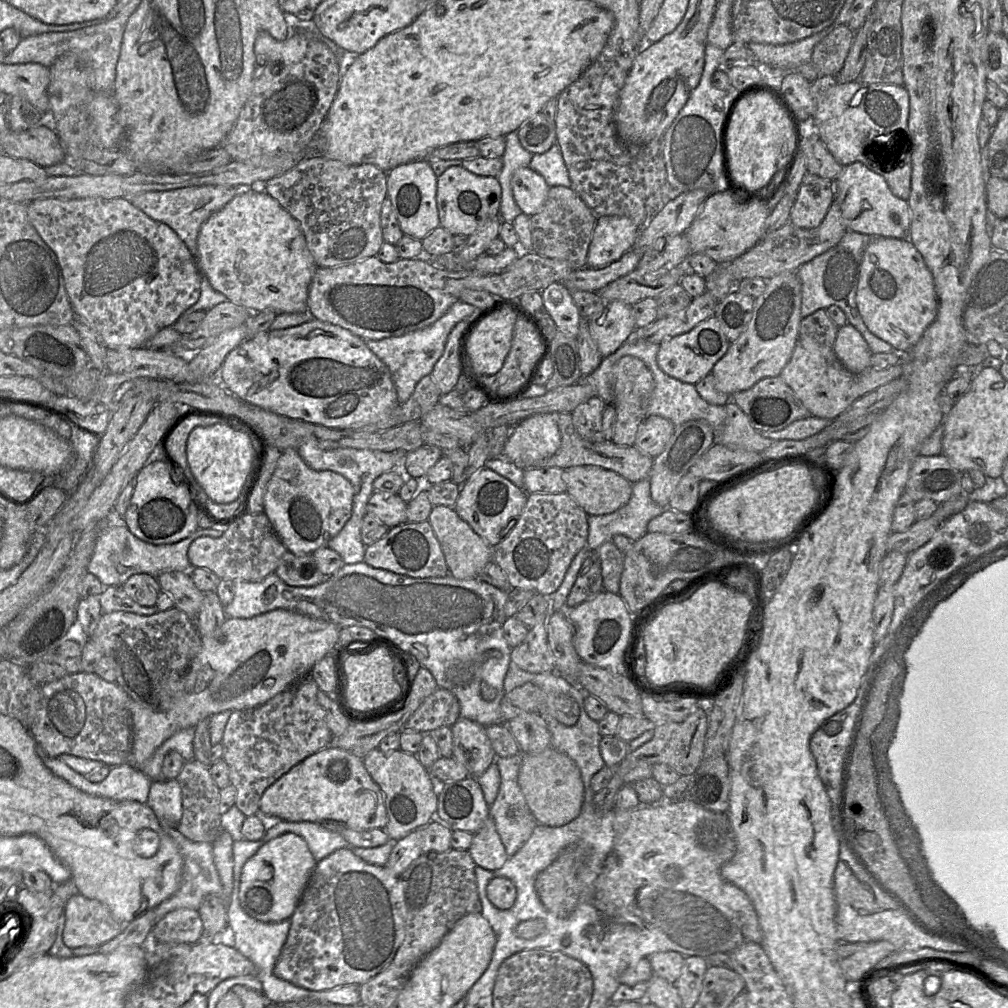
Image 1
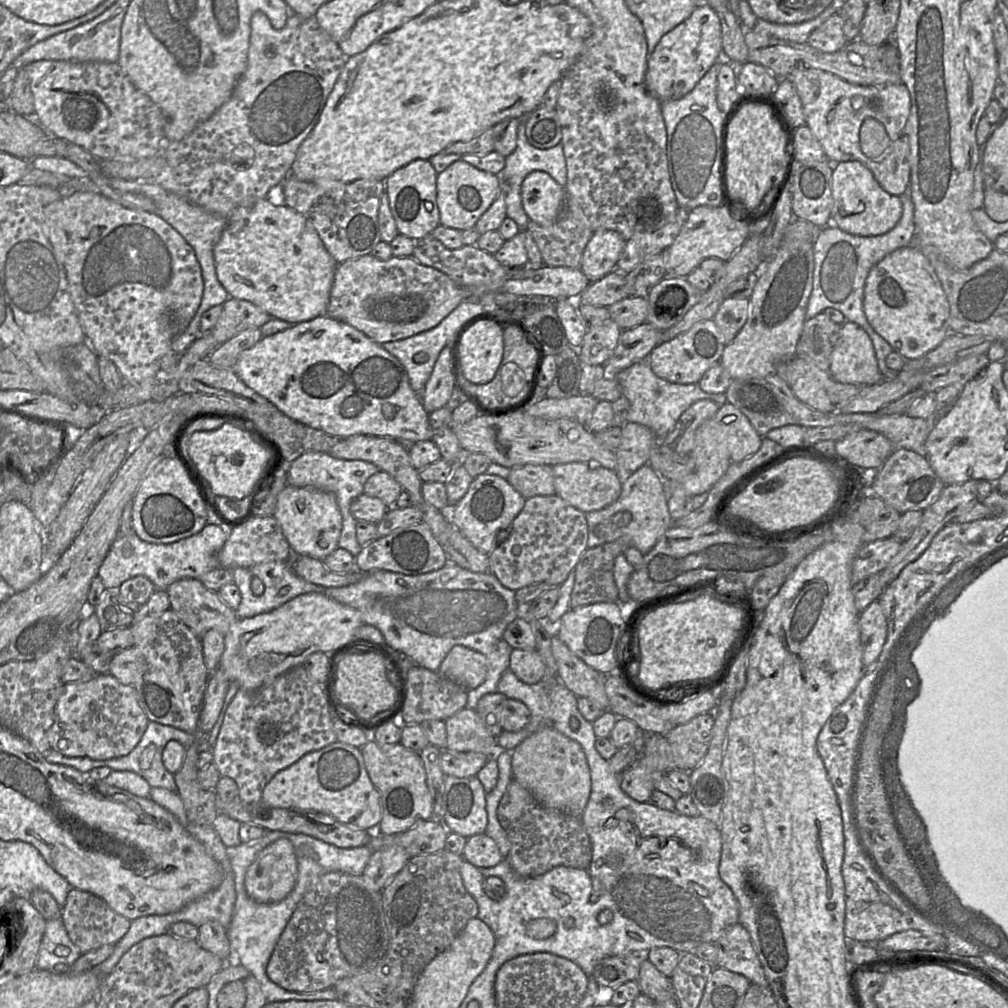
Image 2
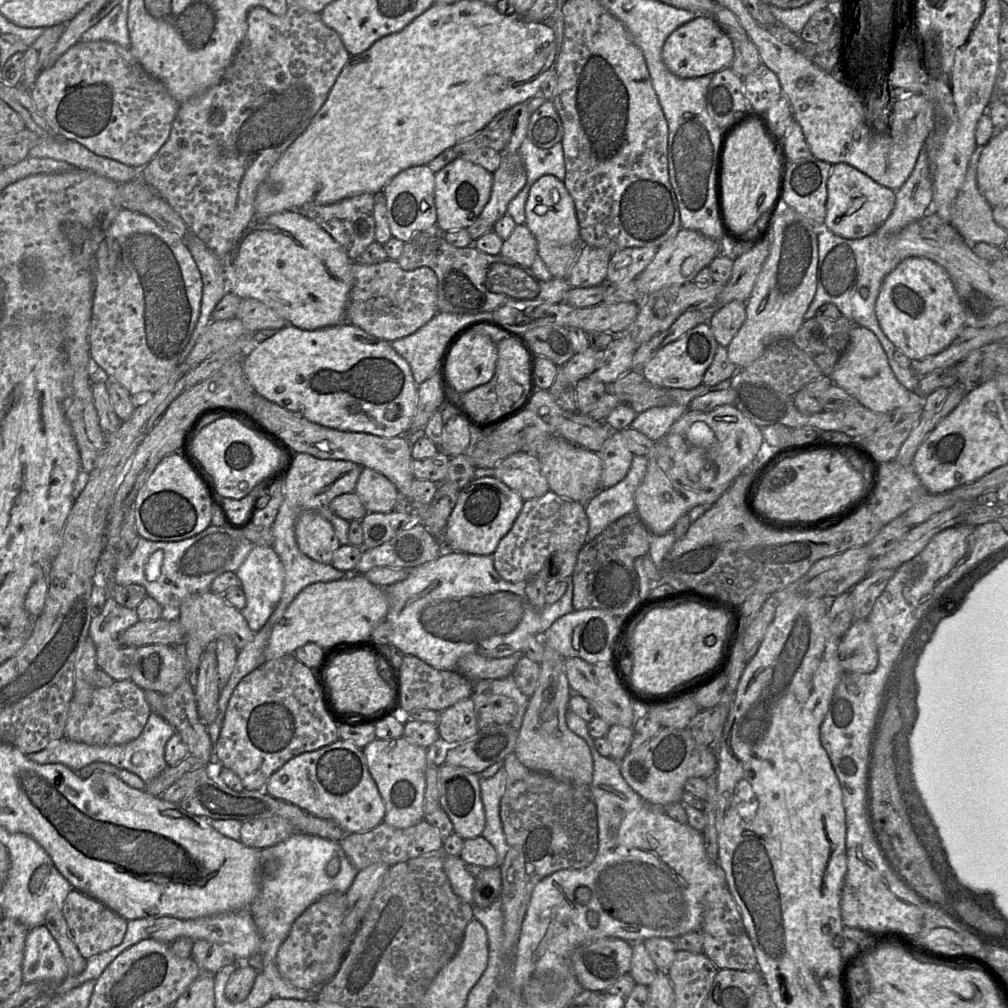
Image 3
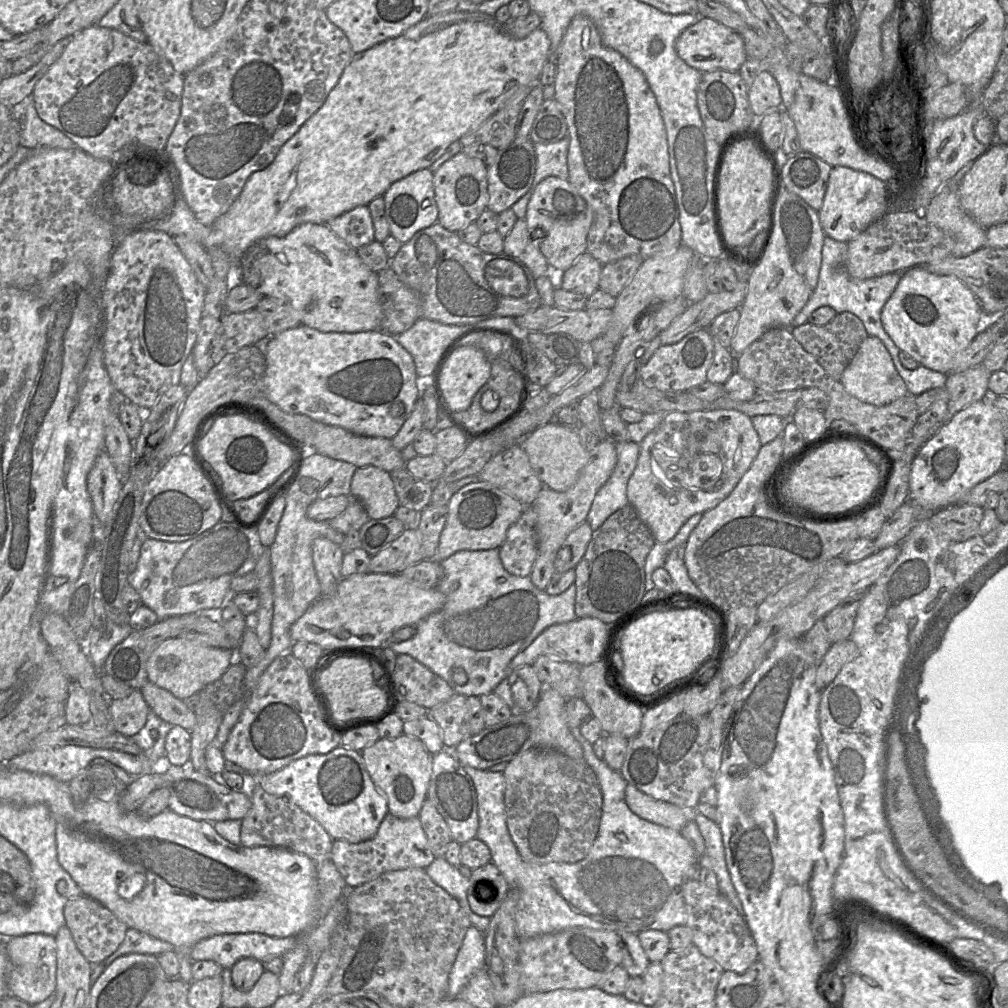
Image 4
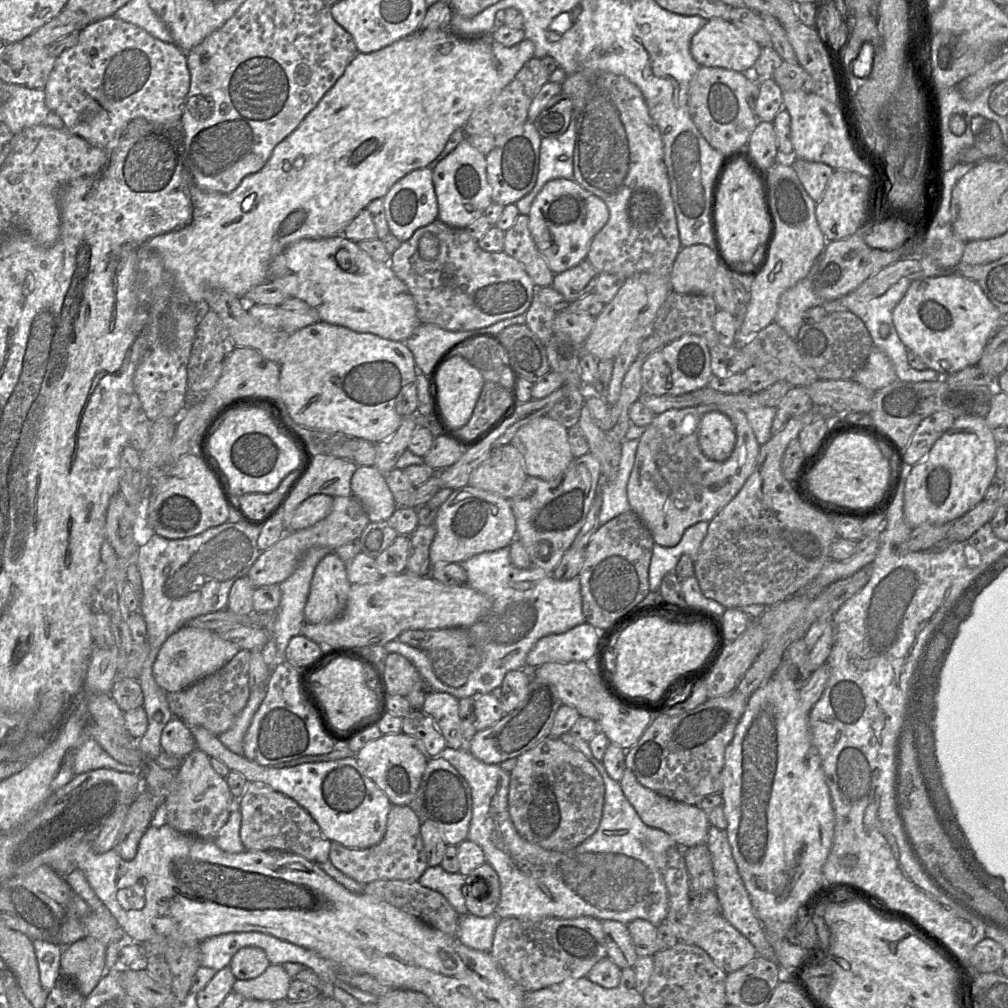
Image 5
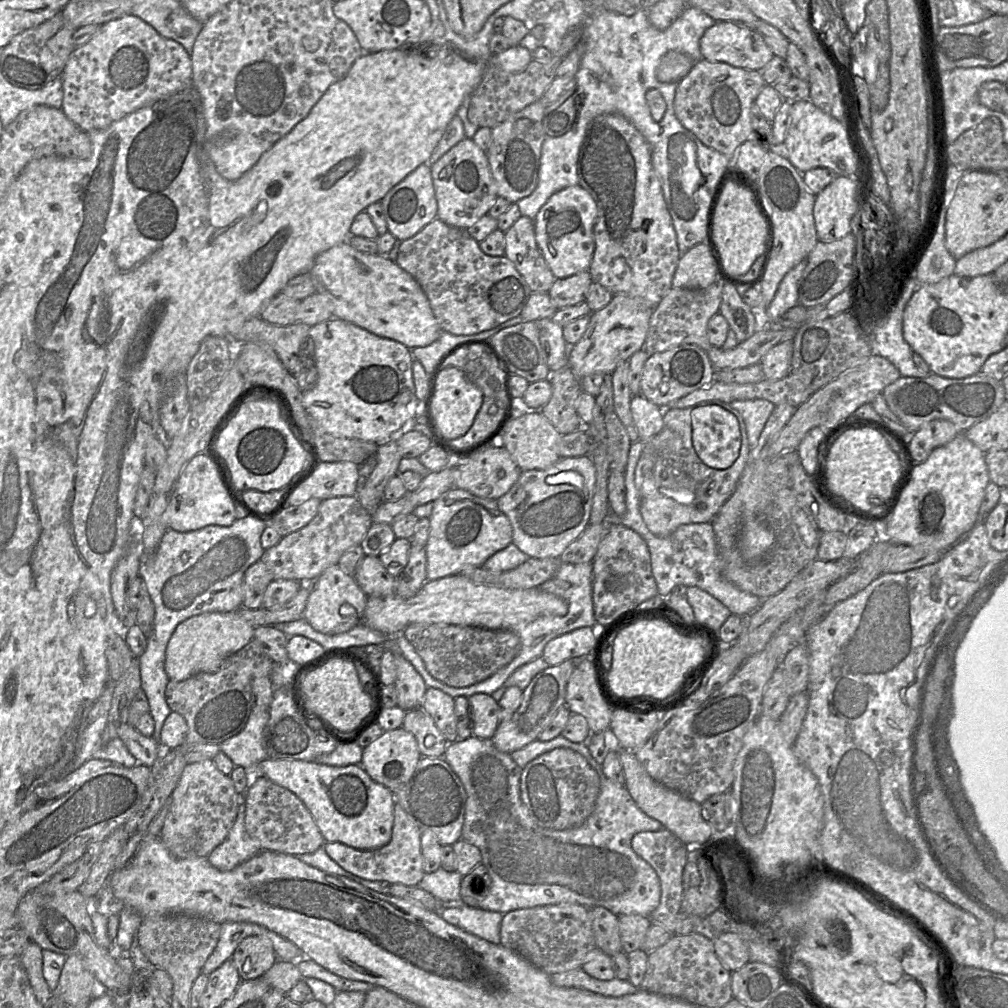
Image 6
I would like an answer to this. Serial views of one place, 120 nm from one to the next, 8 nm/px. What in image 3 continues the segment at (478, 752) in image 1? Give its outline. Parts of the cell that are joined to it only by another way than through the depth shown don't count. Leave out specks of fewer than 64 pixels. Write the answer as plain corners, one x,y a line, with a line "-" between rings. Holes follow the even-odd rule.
465,698
439,713
440,737
454,745
472,738
479,730
472,698

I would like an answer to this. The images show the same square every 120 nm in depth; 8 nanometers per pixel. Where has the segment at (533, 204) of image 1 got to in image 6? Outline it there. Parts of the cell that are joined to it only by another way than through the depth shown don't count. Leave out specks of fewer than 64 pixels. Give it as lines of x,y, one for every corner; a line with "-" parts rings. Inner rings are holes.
580,185
554,193
534,218
535,239
555,278
588,271
595,249
594,226
598,210
592,196

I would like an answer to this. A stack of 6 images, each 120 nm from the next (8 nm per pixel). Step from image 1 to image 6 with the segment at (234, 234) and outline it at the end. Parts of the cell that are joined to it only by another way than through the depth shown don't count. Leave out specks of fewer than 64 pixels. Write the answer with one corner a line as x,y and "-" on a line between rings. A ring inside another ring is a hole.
339,243
320,253
310,270
315,284
315,293
326,295
332,303
332,318
339,318
381,337
396,340
408,348
427,346
442,333
430,303
418,282
395,261
381,254
368,254
351,246

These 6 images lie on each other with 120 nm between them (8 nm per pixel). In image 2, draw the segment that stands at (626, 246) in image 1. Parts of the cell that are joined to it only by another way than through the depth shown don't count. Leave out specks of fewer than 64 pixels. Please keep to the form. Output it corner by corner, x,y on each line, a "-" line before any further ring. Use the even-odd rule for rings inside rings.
595,230
584,248
579,269
592,282
612,272
625,247
626,240
616,231

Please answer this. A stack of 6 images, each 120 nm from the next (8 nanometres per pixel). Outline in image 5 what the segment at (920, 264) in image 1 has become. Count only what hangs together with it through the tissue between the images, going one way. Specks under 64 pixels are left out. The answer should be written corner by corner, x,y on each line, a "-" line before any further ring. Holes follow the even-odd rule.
958,273
912,281
892,312
897,334
908,350
943,376
977,365
988,341
1003,323
1003,315
981,287

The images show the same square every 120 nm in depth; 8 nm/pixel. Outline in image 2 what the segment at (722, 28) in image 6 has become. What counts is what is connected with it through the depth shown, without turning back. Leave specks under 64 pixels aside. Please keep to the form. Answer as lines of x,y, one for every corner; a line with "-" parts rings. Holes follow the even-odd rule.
697,5
689,18
663,35
647,58
645,83
660,101
680,99
696,86
722,52
722,34
717,12
708,5

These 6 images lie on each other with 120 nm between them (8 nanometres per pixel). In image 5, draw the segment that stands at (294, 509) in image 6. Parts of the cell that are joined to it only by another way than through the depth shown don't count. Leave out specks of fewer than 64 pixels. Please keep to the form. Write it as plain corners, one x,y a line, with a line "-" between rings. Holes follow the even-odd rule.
315,494
304,500
295,510
289,531
297,531
326,518
333,506
334,498
326,494

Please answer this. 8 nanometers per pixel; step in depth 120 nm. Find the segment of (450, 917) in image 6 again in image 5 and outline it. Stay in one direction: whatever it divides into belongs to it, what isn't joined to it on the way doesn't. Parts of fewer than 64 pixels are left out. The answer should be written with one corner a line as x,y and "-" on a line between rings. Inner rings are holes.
496,914
487,917
460,915
457,938
469,948
489,953
498,922

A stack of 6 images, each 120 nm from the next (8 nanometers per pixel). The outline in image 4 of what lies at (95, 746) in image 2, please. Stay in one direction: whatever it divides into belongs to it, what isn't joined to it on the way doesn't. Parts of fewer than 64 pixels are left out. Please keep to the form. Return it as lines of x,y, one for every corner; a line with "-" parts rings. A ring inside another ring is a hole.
134,689
125,698
110,699
109,711
115,731
125,737
132,737
144,727
149,707
141,692

